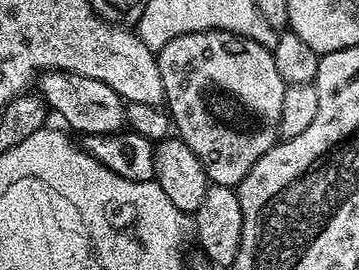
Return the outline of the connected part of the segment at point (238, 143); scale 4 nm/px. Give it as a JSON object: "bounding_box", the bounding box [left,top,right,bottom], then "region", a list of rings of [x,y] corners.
{"bounding_box":[157,30,288,187],"region":[[[195,30],[192,34],[182,34],[173,40],[169,40],[169,44],[165,44],[165,48],[157,51],[157,57],[161,68],[161,84],[165,84],[165,96],[167,97],[165,109],[171,115],[178,137],[182,138],[185,144],[189,144],[189,148],[193,148],[193,152],[197,152],[197,160],[201,160],[207,177],[212,183],[238,187],[239,181],[247,175],[249,168],[253,168],[253,164],[257,164],[257,160],[261,160],[261,156],[265,156],[265,152],[269,152],[269,148],[273,148],[281,138],[279,132],[281,106],[285,104],[285,92],[288,83],[283,81],[281,72],[277,72],[274,53],[266,50],[261,44],[257,44],[257,40],[246,38],[240,34],[225,32],[224,30]]]}

